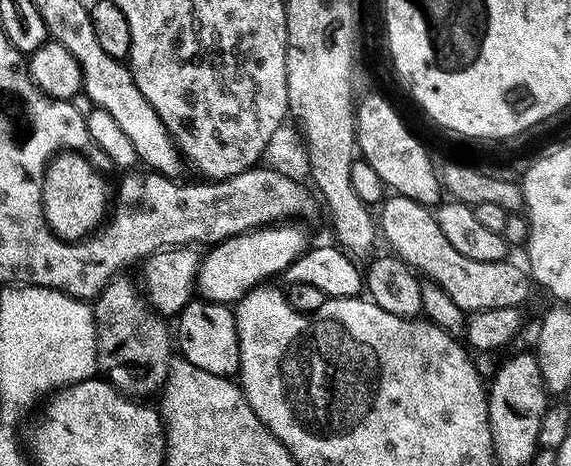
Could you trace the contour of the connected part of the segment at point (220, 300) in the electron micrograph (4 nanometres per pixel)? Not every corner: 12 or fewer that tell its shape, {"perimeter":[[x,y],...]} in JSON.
{"perimeter":[[296,223],[215,242],[195,288],[231,306],[309,248]]}

